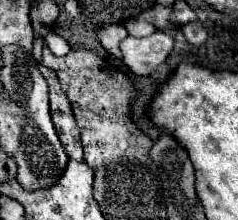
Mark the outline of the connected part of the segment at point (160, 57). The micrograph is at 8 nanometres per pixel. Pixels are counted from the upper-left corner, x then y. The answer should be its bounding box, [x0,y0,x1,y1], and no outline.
[121,31,173,77]

